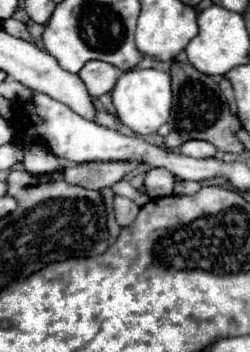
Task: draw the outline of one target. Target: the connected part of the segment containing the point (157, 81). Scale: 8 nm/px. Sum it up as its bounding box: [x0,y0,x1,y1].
[112,69,172,135]

